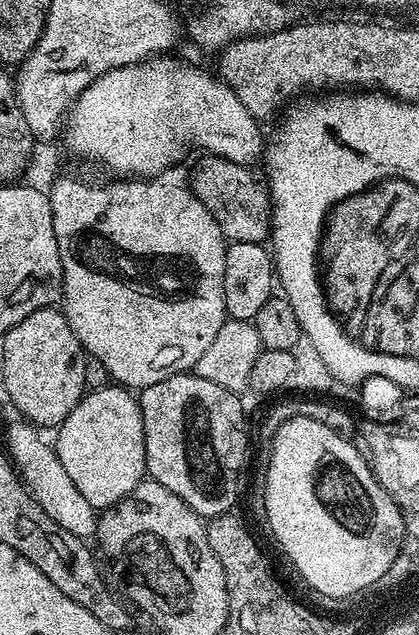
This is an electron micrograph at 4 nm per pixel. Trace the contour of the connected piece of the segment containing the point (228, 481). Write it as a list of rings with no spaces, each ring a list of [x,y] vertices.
[[[187,371],[139,389],[138,399],[146,442],[147,475],[166,486],[170,494],[178,494],[178,498],[182,498],[182,502],[186,502],[186,506],[193,508],[201,518],[231,513],[240,492],[240,467],[248,452],[248,424],[244,421],[241,397]]]

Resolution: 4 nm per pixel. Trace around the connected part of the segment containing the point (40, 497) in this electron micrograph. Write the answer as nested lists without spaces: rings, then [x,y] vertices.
[[[17,420],[9,424],[6,430],[5,451],[9,455],[21,480],[36,502],[42,506],[42,510],[62,526],[80,539],[89,539],[96,533],[97,509],[90,506],[78,491],[78,486],[70,479],[70,474],[63,468],[62,460],[58,458],[55,447],[44,440],[44,435],[35,425],[25,420]]]

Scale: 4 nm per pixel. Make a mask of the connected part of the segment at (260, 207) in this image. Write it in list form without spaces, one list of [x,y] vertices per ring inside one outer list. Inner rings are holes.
[[[211,154],[203,158],[205,160],[192,172],[190,187],[198,202],[214,214],[214,222],[218,222],[225,241],[264,244],[272,231],[272,202],[267,187],[256,181],[249,165],[223,160]]]

